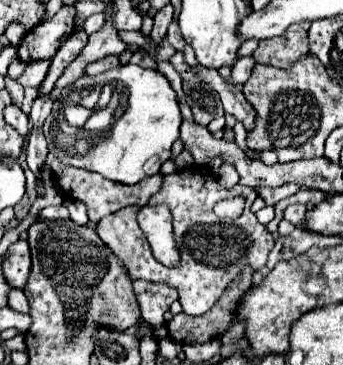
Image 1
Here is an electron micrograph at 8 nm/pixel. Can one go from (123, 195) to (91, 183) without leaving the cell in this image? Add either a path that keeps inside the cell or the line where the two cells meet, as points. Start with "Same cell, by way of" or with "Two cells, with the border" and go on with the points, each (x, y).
Same cell, by way of (106, 194)

